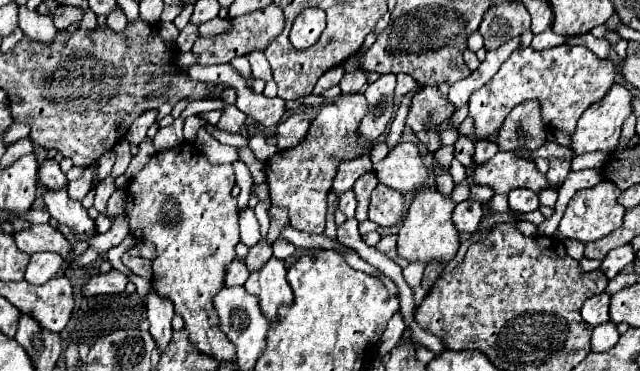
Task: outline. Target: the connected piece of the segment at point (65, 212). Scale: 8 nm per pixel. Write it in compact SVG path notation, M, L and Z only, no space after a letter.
M66 187L56 189L56 191L46 191L44 193L44 203L48 213L58 221L68 225L74 233L84 233L88 237L96 235L94 231L94 221L88 217L86 209L82 207L80 201L74 201L68 197Z

